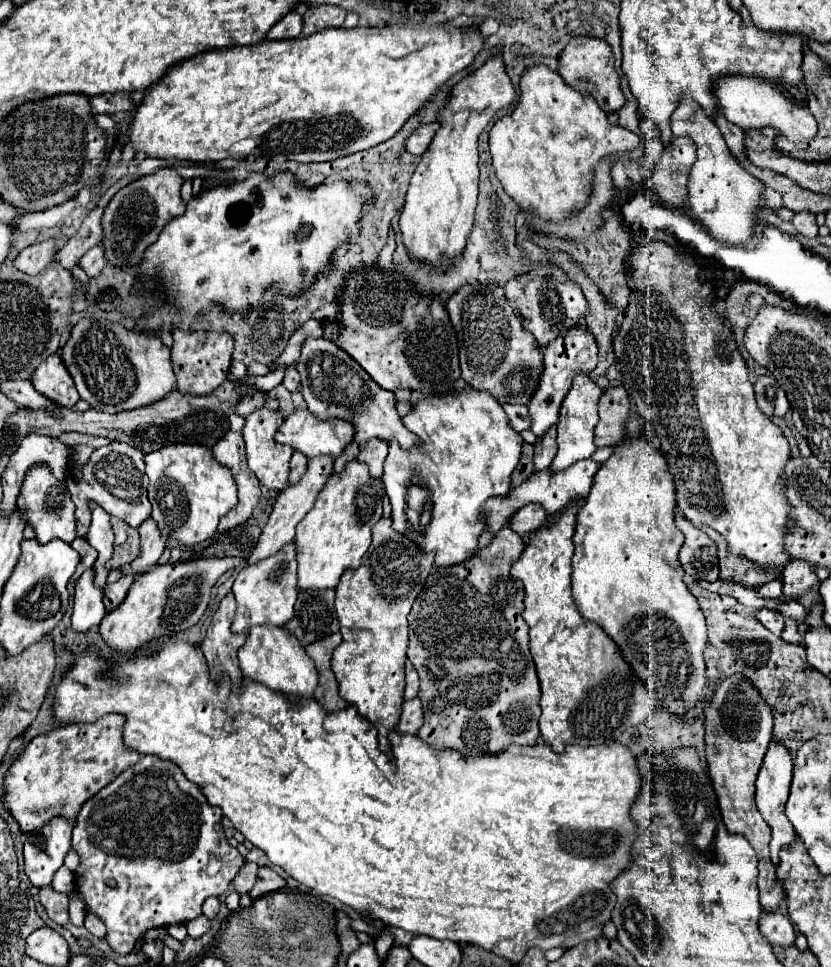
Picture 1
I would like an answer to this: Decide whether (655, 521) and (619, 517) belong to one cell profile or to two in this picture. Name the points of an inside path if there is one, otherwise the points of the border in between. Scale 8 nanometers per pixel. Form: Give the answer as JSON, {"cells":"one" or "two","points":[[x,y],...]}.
{"cells":"one","points":[[629,509]]}

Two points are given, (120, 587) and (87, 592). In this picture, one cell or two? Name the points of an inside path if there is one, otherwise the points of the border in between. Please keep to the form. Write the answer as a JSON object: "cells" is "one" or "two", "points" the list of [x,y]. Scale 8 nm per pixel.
{"cells":"two","points":[[103,588],[103,602],[107,612]]}

